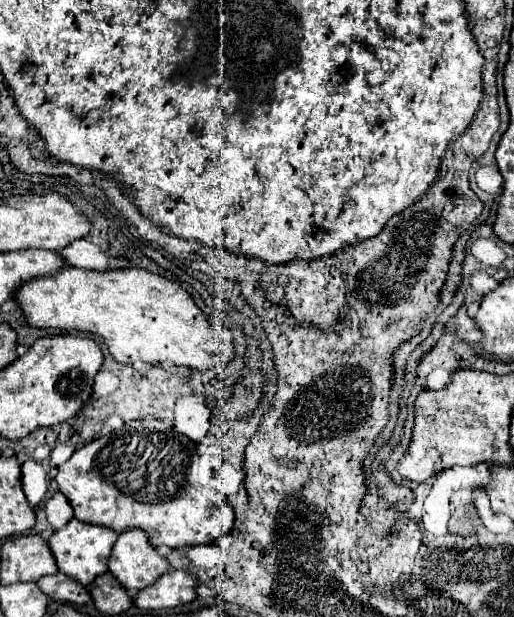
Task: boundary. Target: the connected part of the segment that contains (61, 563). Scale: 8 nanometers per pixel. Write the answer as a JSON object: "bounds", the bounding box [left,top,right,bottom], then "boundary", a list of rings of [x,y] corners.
{"bounds":[48,519,118,587],"boundary":[[[70,519],[64,527],[56,529],[50,539],[48,539],[48,547],[56,559],[58,571],[72,577],[74,581],[82,583],[84,587],[88,587],[94,577],[102,575],[108,571],[108,557],[112,551],[114,541],[118,539],[116,531],[100,527],[100,525],[90,525],[90,523],[82,523],[78,519]]]}

